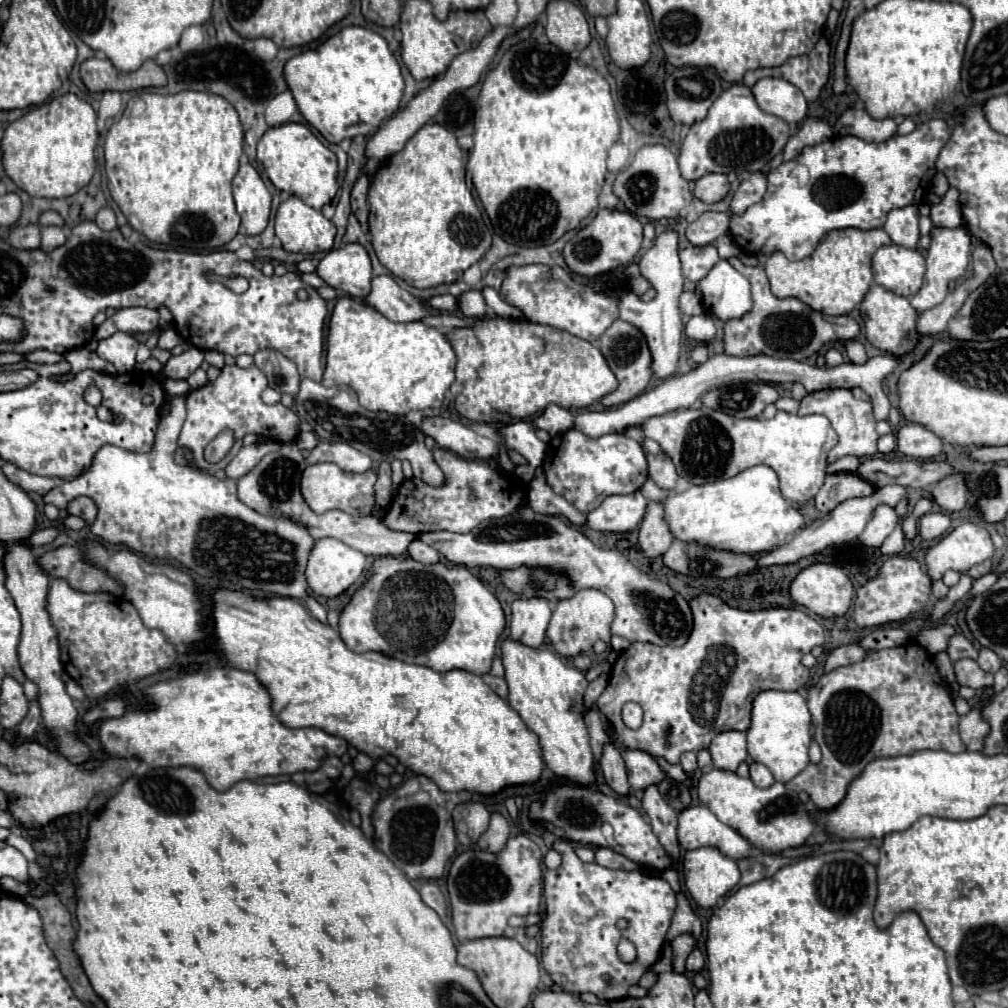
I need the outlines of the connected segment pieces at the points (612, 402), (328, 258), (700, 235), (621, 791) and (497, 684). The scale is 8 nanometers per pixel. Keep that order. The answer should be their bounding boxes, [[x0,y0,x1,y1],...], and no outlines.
[[600,319,652,407],[316,243,372,299],[686,211,730,245],[600,743,630,795],[482,675,506,699]]

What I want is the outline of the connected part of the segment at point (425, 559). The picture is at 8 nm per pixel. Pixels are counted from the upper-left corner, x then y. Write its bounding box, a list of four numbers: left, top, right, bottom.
[408,539,438,565]

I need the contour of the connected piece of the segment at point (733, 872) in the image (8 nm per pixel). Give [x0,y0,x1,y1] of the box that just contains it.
[682,847,740,909]

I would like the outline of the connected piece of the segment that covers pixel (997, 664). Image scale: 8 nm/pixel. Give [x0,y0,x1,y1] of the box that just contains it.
[976,649,1002,673]

